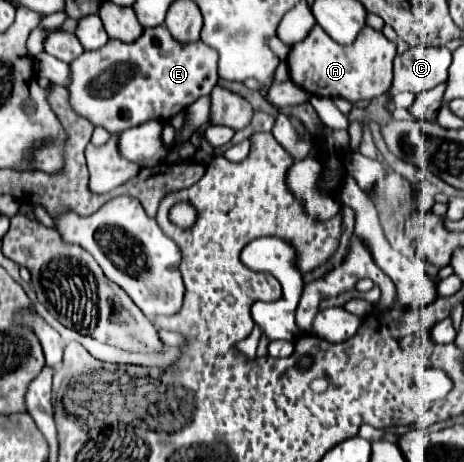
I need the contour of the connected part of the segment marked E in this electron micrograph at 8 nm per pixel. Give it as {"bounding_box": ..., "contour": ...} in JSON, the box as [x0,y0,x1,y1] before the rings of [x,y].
{"bounding_box":[67,25,217,133],"contour":[[[157,25],[155,29],[143,29],[143,37],[133,43],[123,41],[107,41],[103,49],[97,51],[85,51],[75,61],[69,63],[71,69],[71,85],[67,85],[69,91],[69,105],[91,121],[93,125],[105,127],[109,133],[121,133],[129,127],[141,125],[151,119],[171,119],[179,111],[187,109],[191,103],[195,103],[199,97],[209,95],[211,89],[217,85],[217,53],[215,49],[203,45],[203,41],[195,41],[191,45],[183,45],[181,41],[175,41],[171,33],[167,33],[165,25]]]}

